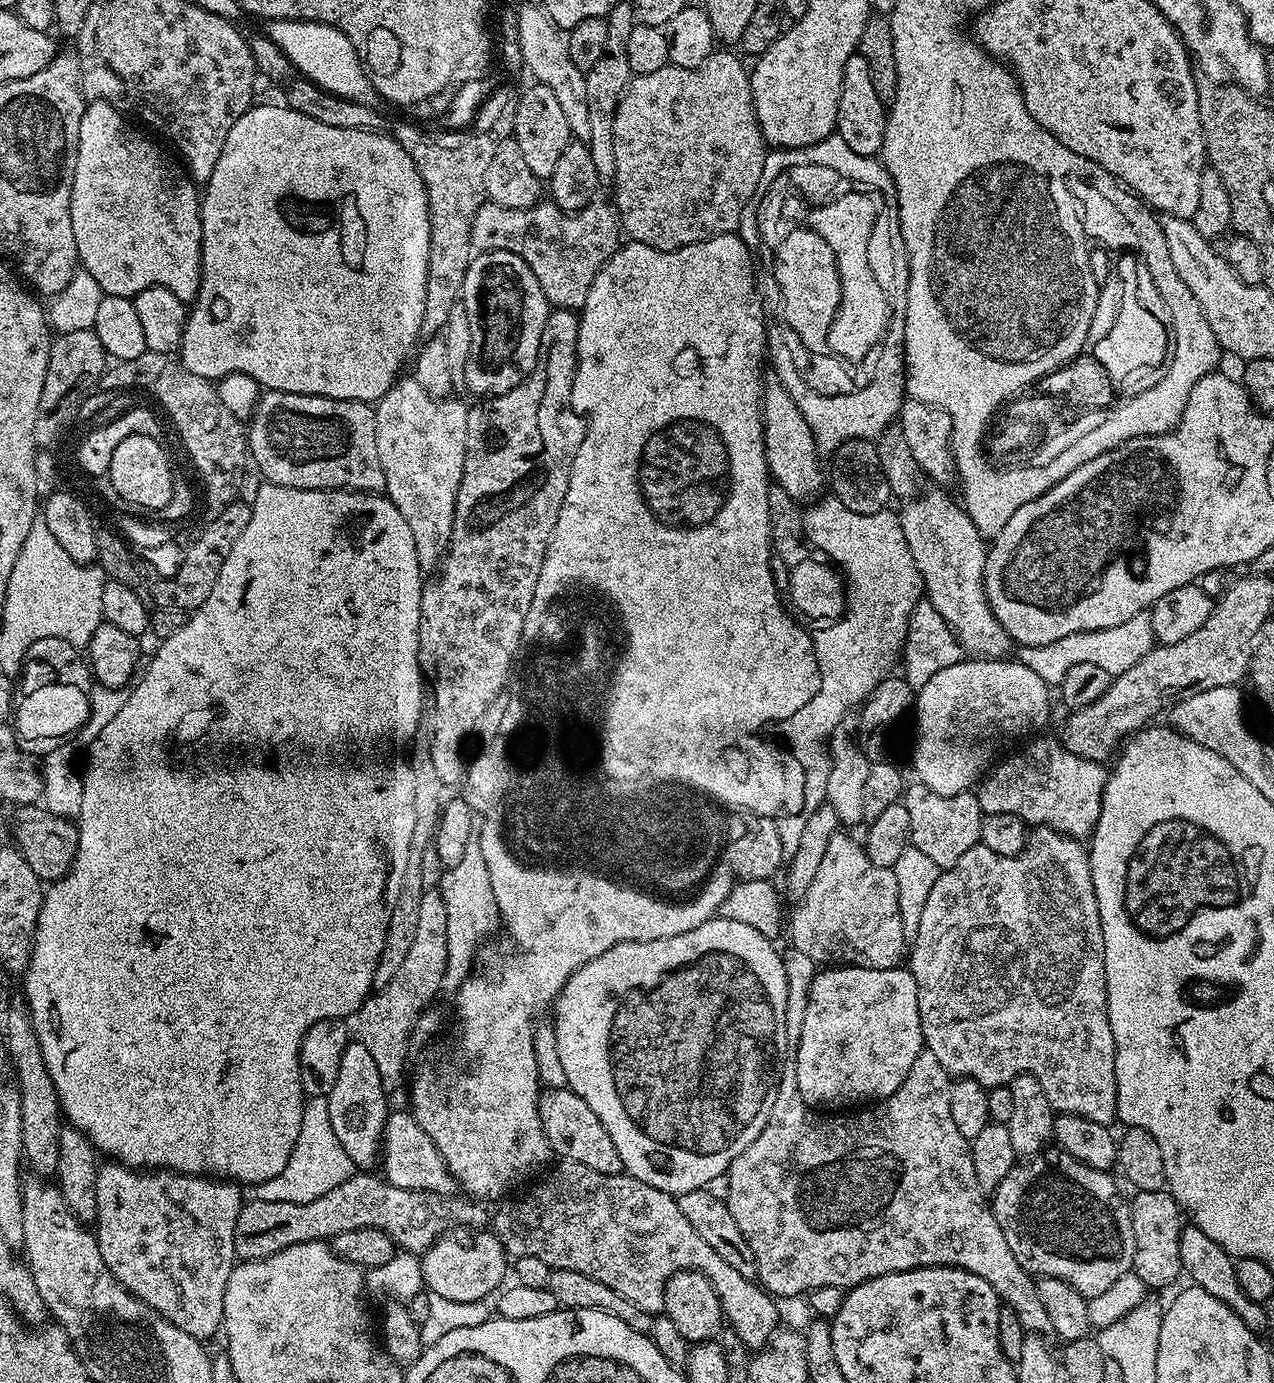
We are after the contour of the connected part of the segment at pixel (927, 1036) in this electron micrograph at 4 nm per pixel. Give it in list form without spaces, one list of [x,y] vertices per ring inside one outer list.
[[[1036,826],[1027,833],[1024,848],[1017,856],[994,854],[994,850],[983,846],[966,850],[955,866],[941,871],[938,882],[934,882],[934,890],[930,890],[930,898],[926,898],[926,906],[922,906],[918,938],[910,944],[910,971],[918,986],[918,1014],[922,1018],[925,1049],[935,1054],[949,1076],[976,1080],[983,1088],[990,1089],[1007,1086],[1016,1076],[1030,1072],[1038,1082],[1042,1082],[1042,1090],[1046,1090],[1046,1098],[1050,1098],[1057,1113],[1090,1118],[1090,1122],[1112,1126],[1117,1123],[1118,1090],[1114,1074],[1116,1047],[1106,998],[1104,935],[1092,867],[1088,861],[1089,849],[1080,844],[1083,843],[1077,837],[1063,836],[1053,828]]]

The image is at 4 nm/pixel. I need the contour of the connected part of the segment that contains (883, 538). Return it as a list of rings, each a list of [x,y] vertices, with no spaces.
[[[828,494],[825,500],[818,501],[812,509],[804,512],[804,535],[815,551],[817,548],[825,552],[834,563],[840,564],[848,579],[846,588],[851,592],[884,592],[884,598],[890,600],[890,614],[894,616],[894,626],[878,626],[878,636],[872,636],[870,632],[868,642],[854,642],[846,652],[834,648],[832,652],[824,652],[824,648],[820,648],[818,694],[814,694],[798,714],[790,714],[790,718],[779,721],[781,734],[804,771],[803,811],[810,813],[825,803],[826,778],[832,765],[828,743],[833,730],[845,716],[859,709],[874,686],[893,671],[892,663],[903,653],[908,623],[925,591],[924,580],[914,562],[914,554],[910,554],[910,546],[904,540],[900,518],[895,511],[854,514],[854,510],[846,510],[835,495]]]

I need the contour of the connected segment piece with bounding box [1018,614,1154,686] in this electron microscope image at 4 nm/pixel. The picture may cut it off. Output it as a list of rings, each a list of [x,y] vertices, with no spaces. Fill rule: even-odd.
[[[1141,614],[1101,632],[1079,632],[1070,634],[1058,642],[1050,642],[1047,646],[1021,647],[1018,656],[1026,666],[1030,666],[1030,670],[1034,670],[1034,674],[1038,674],[1038,678],[1042,678],[1042,682],[1050,686],[1060,686],[1063,679],[1066,678],[1066,672],[1072,666],[1082,662],[1092,662],[1097,666],[1102,666],[1102,669],[1108,670],[1113,678],[1121,676],[1153,647],[1151,615]]]

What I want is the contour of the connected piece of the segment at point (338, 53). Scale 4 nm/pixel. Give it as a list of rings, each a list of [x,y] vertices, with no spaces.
[[[271,20],[267,23],[266,34],[290,58],[293,67],[305,79],[326,92],[356,101],[360,105],[377,105],[376,88],[363,61],[358,58],[350,40],[336,27],[310,20]]]

